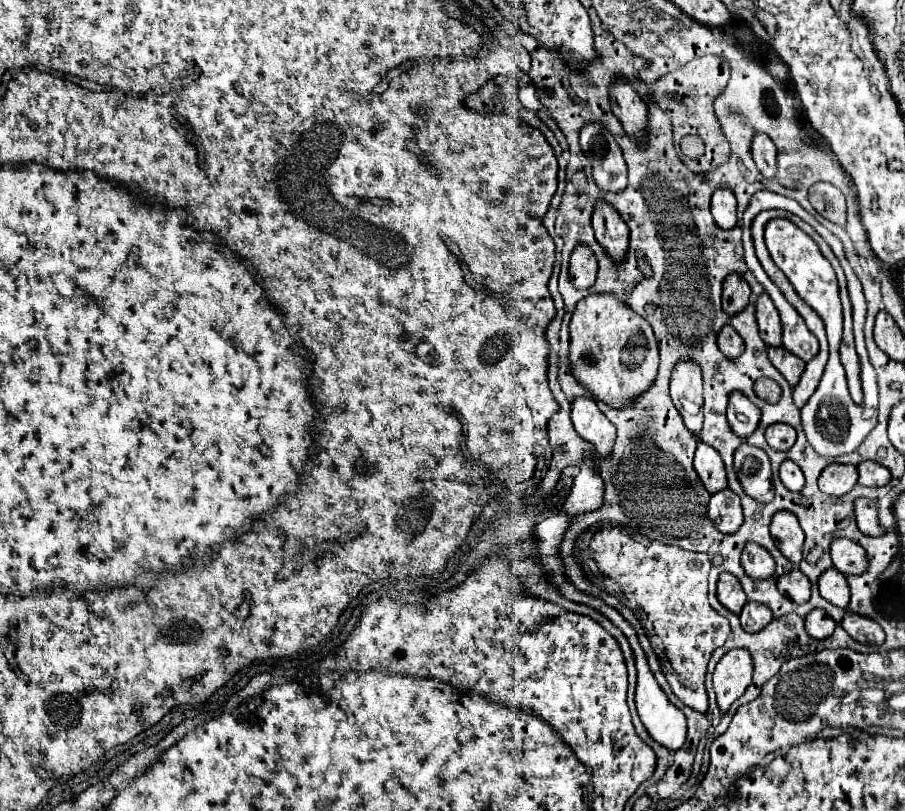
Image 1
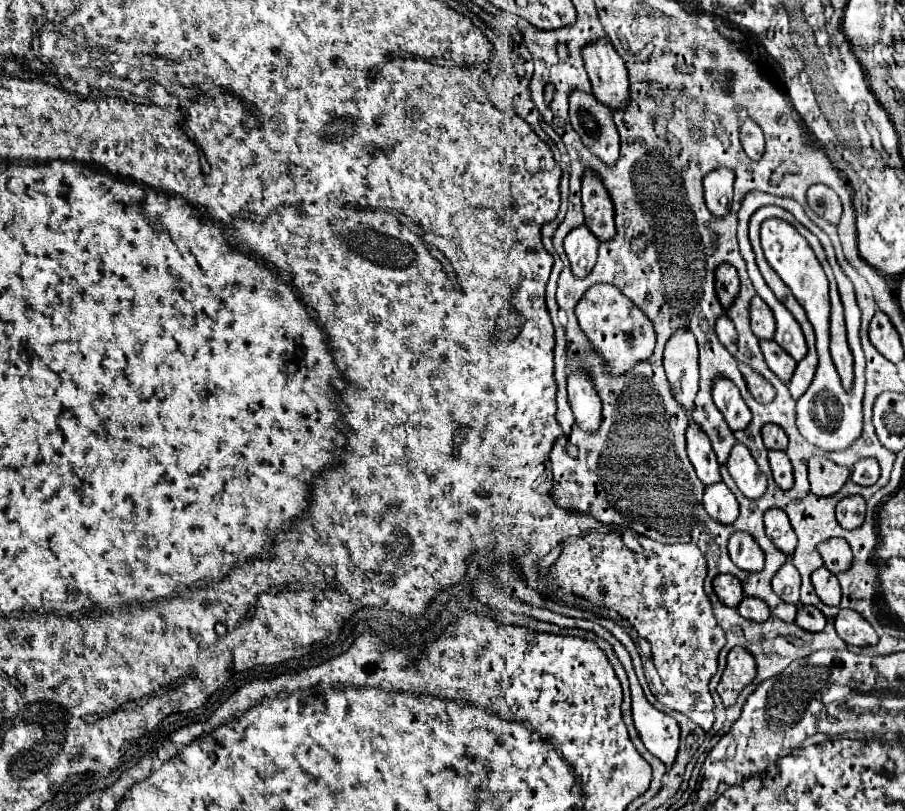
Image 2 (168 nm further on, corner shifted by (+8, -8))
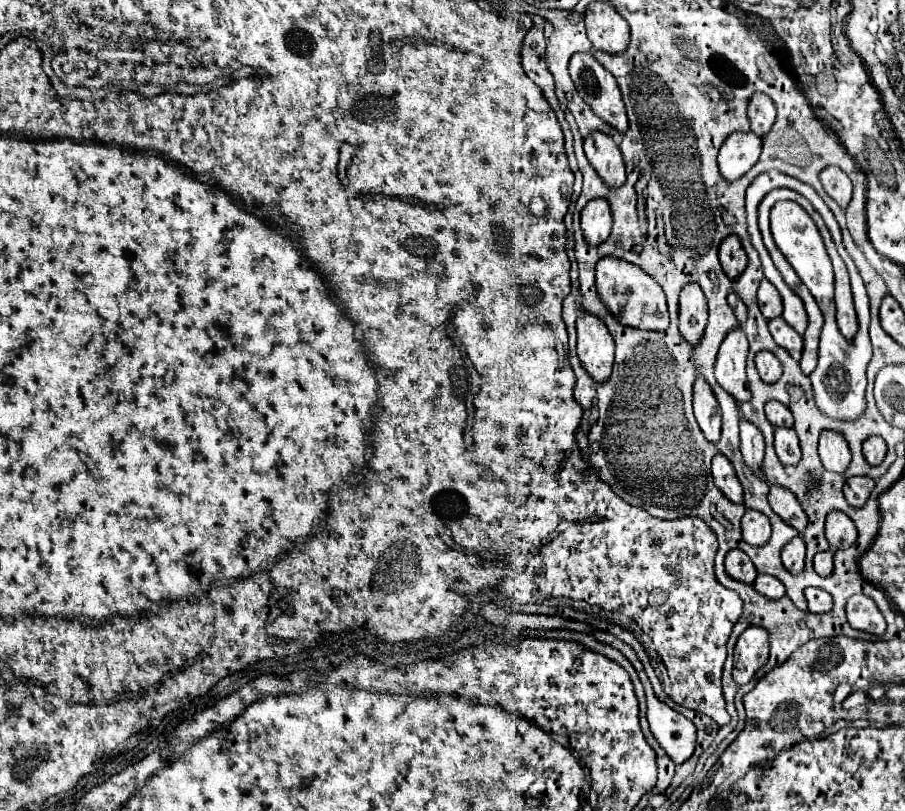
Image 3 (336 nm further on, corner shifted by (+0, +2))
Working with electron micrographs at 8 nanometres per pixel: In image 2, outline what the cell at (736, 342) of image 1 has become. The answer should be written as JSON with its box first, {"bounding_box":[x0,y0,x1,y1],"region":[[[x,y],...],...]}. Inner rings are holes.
{"bounding_box":[716,315,738,355],"region":[[[722,315],[716,321],[716,333],[718,333],[718,339],[724,343],[724,347],[728,351],[732,351],[732,355],[734,355],[736,353],[736,337],[738,337],[738,333],[736,333],[736,327],[730,321],[728,315]]]}

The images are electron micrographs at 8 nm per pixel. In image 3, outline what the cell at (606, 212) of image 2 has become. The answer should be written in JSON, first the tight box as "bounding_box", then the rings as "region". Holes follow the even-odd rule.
{"bounding_box":[584,131,626,187],"region":[[[600,131],[590,133],[584,139],[584,153],[590,161],[590,165],[596,169],[598,177],[608,187],[622,187],[626,181],[626,169],[624,159],[610,135],[604,135]]]}

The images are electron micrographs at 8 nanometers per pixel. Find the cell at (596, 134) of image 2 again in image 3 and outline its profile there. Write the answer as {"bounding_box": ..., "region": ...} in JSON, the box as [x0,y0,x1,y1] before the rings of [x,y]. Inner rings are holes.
{"bounding_box":[570,53,628,131],"region":[[[576,53],[570,59],[570,77],[584,103],[616,131],[628,131],[624,101],[614,77],[590,53]]]}

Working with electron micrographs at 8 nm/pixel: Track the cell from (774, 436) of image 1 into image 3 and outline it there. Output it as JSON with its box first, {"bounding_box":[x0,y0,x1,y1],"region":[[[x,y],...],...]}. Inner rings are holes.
{"bounding_box":[766,401,794,427],"region":[[[770,401],[766,403],[766,417],[768,421],[774,425],[774,427],[792,427],[794,425],[794,419],[792,419],[792,413],[786,405],[778,403],[778,401]]]}

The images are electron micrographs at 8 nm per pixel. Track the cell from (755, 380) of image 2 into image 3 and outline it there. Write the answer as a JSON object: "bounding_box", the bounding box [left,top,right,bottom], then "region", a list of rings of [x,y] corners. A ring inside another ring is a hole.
{"bounding_box":[754,351,782,383],"region":[[[770,351],[756,353],[754,361],[756,361],[756,369],[758,369],[758,373],[760,373],[764,383],[774,383],[776,379],[780,379],[782,365],[780,365],[780,361]]]}

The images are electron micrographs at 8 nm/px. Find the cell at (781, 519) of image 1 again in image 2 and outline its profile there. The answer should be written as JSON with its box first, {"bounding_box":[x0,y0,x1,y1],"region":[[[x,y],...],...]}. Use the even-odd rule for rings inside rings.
{"bounding_box":[764,509,796,557],"region":[[[768,509],[764,515],[764,523],[766,523],[766,535],[770,535],[772,543],[784,551],[788,557],[792,557],[794,547],[796,547],[796,533],[790,525],[788,515],[782,509]]]}

